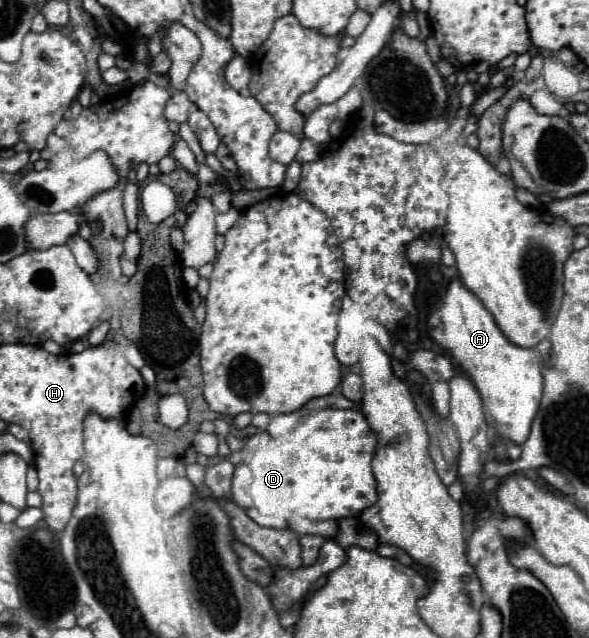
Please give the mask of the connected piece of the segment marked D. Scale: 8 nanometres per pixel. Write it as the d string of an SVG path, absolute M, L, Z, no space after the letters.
M318 410L312 412L294 430L278 438L272 438L268 432L256 432L248 438L248 442L254 442L250 450L244 446L240 452L234 452L230 460L234 464L250 466L250 482L246 492L252 498L252 506L246 510L246 514L252 520L260 514L284 518L302 516L308 520L342 520L360 514L360 510L376 502L376 480L370 466L376 450L376 434L368 424L364 424L364 414L358 410Z

